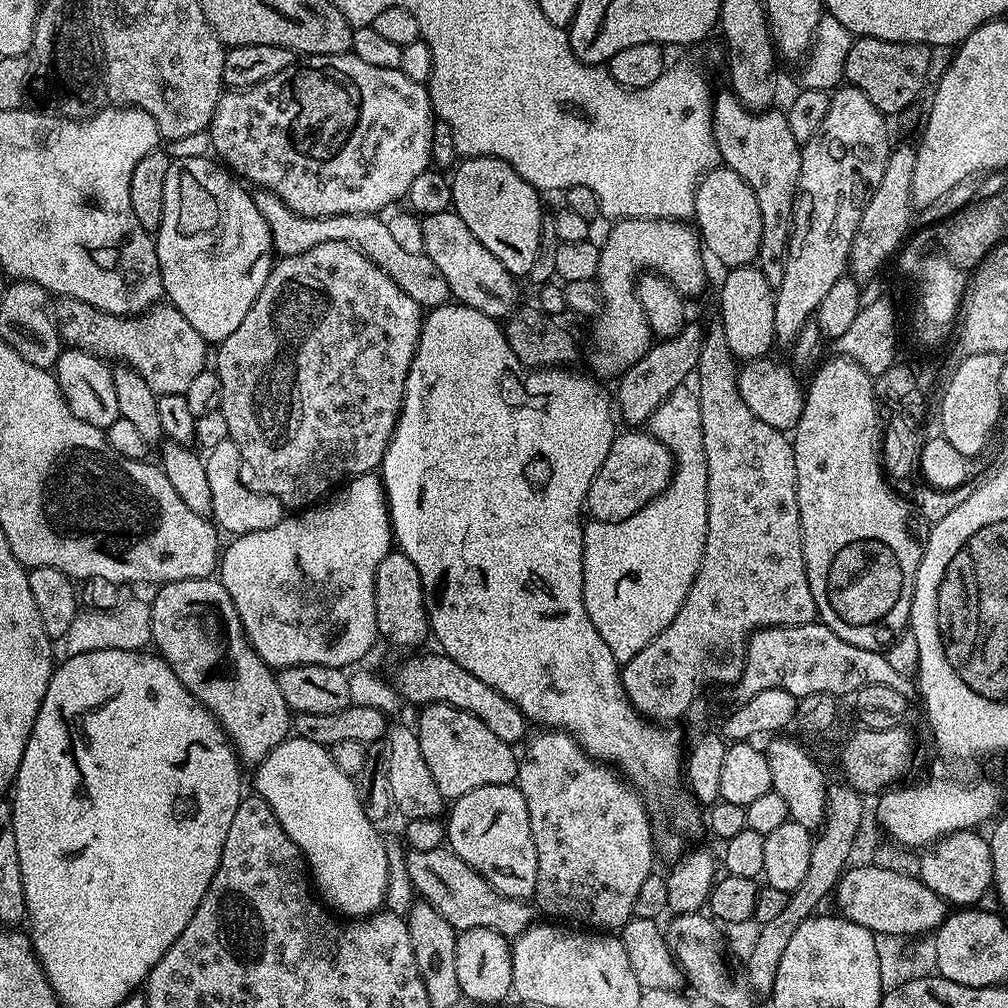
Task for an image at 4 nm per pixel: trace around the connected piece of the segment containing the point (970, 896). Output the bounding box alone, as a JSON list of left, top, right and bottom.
[918,830,992,905]

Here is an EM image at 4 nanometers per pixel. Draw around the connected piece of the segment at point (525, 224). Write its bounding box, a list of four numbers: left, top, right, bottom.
[451,156,542,278]

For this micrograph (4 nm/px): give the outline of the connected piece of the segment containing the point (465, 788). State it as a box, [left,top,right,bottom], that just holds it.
[414,704,518,802]

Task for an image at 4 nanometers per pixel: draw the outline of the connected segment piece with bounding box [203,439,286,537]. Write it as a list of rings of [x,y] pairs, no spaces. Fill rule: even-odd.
[[[223,440],[218,442],[218,446],[207,449],[203,461],[206,479],[210,482],[211,519],[221,529],[224,527],[226,531],[232,532],[233,537],[245,536],[258,530],[270,530],[270,526],[278,526],[278,522],[284,519],[286,509],[278,496],[244,485],[244,480],[240,477],[240,468],[242,472],[240,451],[233,440]]]

